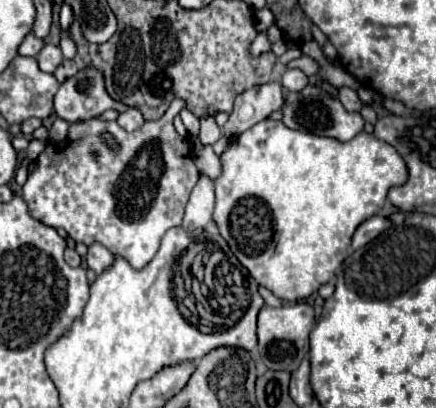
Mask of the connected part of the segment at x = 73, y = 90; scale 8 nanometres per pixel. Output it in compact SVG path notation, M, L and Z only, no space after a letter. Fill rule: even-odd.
M94 66L68 78L54 96L54 112L66 122L88 120L110 108L118 112L124 110L120 102L110 98L102 82L102 72Z

